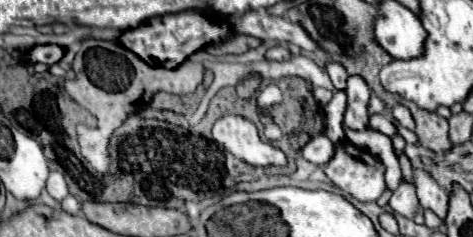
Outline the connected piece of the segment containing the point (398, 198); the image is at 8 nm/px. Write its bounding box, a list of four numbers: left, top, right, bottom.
[391,181,419,219]

